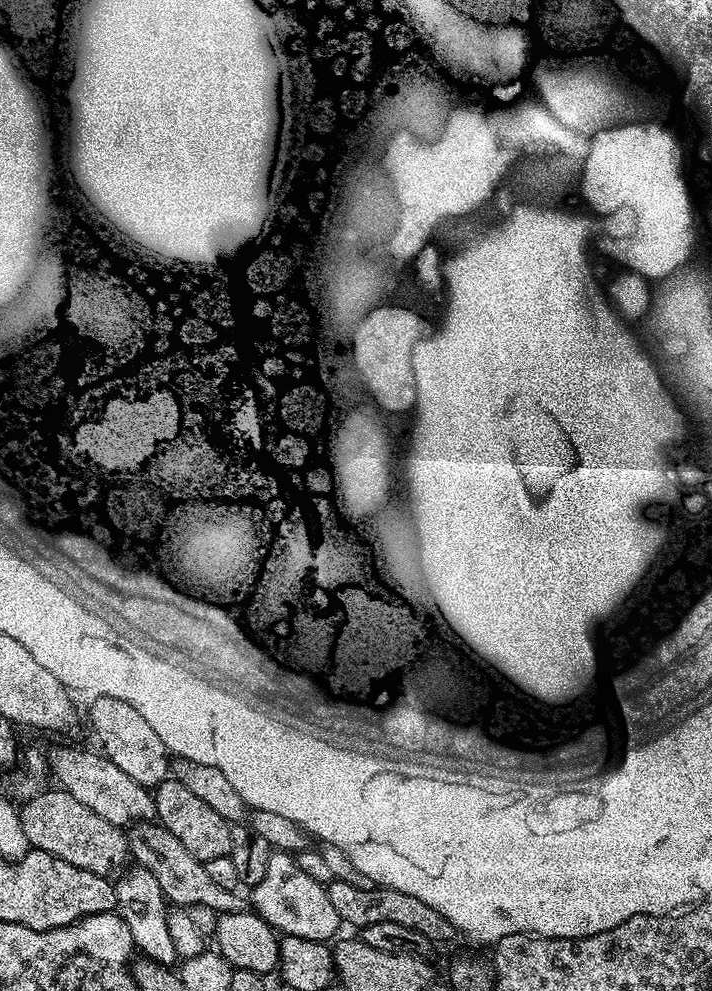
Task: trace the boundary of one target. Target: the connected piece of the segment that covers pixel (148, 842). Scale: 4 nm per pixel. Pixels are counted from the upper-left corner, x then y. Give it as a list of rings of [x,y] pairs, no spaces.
[[[159,822],[133,824],[127,837],[131,859],[158,878],[164,896],[171,905],[181,909],[204,906],[217,914],[245,911],[245,897],[243,900],[239,891],[222,890],[222,886],[207,876],[204,861],[194,858],[194,854],[190,854],[190,850],[186,850],[186,846],[182,846],[182,842],[178,842],[178,838],[174,838],[174,834],[170,834],[170,830],[166,830]]]

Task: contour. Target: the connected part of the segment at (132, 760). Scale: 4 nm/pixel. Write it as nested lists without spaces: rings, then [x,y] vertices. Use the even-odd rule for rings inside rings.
[[[95,697],[92,704],[92,728],[100,739],[99,747],[118,770],[128,777],[134,778],[143,788],[155,790],[170,776],[170,753],[168,748],[154,734],[154,726],[146,722],[146,718],[130,706],[130,702],[122,702],[122,698]],[[104,747],[104,748],[103,748]]]

